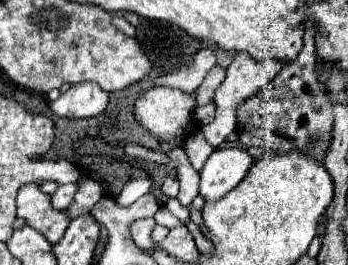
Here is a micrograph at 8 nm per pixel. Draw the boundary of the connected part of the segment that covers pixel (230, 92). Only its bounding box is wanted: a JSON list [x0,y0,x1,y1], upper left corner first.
[202,54,284,148]

